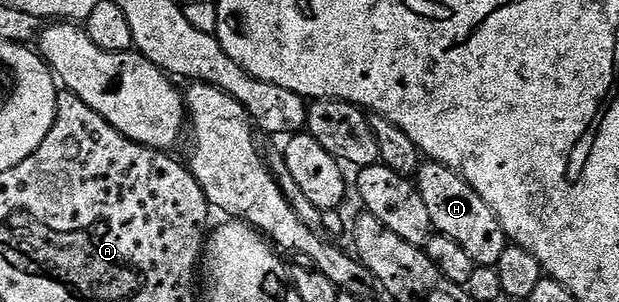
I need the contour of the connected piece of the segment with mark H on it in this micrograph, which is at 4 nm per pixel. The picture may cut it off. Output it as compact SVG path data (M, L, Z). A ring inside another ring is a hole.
M424 161L419 167L417 185L421 196L425 200L425 208L429 208L432 227L438 233L449 236L469 252L469 256L475 261L476 266L494 266L501 260L501 252L509 244L506 232L501 228L501 220L473 192L473 188L457 172L453 172L445 164Z

